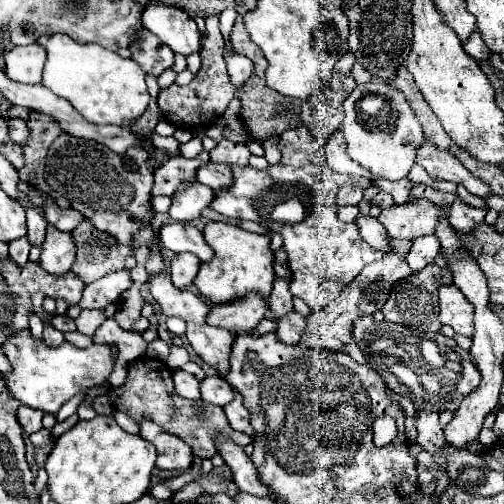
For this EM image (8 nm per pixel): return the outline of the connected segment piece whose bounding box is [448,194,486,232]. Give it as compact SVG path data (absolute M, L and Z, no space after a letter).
M456 194L456 200L450 204L450 224L460 230L460 232L470 232L474 226L478 226L482 220L484 220L484 210L478 210L478 208L472 208L468 204L464 204L458 194Z

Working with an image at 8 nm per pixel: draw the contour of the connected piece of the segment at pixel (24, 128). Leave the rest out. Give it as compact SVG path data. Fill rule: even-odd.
M18 118L18 120L12 120L12 122L10 122L10 138L12 138L16 144L28 142L28 124L26 124L26 120Z

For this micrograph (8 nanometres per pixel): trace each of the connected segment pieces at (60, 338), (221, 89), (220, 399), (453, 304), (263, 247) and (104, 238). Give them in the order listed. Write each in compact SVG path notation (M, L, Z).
M46 322L46 324L44 324L42 342L44 342L44 344L48 344L48 346L60 346L60 344L64 344L64 342L66 342L66 340L64 340L64 332L54 330L54 328Z
M208 16L206 18L206 34L208 34L208 38L206 38L206 44L200 50L202 68L198 70L194 80L188 86L172 84L172 86L160 90L160 96L158 96L160 114L162 114L164 120L174 124L176 128L196 130L196 128L200 128L204 124L206 126L214 124L214 120L224 114L228 102L234 98L236 88L230 82L228 70L226 70L226 62L224 62L224 36L222 36L218 26L220 26L218 16Z
M210 376L200 382L200 394L206 404L214 406L226 406L228 402L234 400L236 390L220 376Z
M454 284L442 286L438 290L438 304L440 304L440 322L452 326L462 336L474 334L474 306L470 300L458 292Z
M208 222L204 228L204 238L206 244L214 250L214 258L210 262L202 262L194 278L194 286L200 290L202 296L206 296L212 304L224 304L252 290L262 292L262 296L270 294L274 280L274 254L270 250L268 236L246 232L240 226L228 222Z
M83 220L72 232L77 253L72 272L84 282L100 280L102 276L122 270L130 256L128 244L118 244L108 232L97 230L89 220Z

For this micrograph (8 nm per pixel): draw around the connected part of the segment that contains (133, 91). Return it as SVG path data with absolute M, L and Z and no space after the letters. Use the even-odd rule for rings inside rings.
M64 34L40 36L36 42L46 48L42 84L66 98L86 120L120 126L124 122L134 122L146 110L150 100L144 82L146 72L134 60L126 60L98 44L78 44Z

